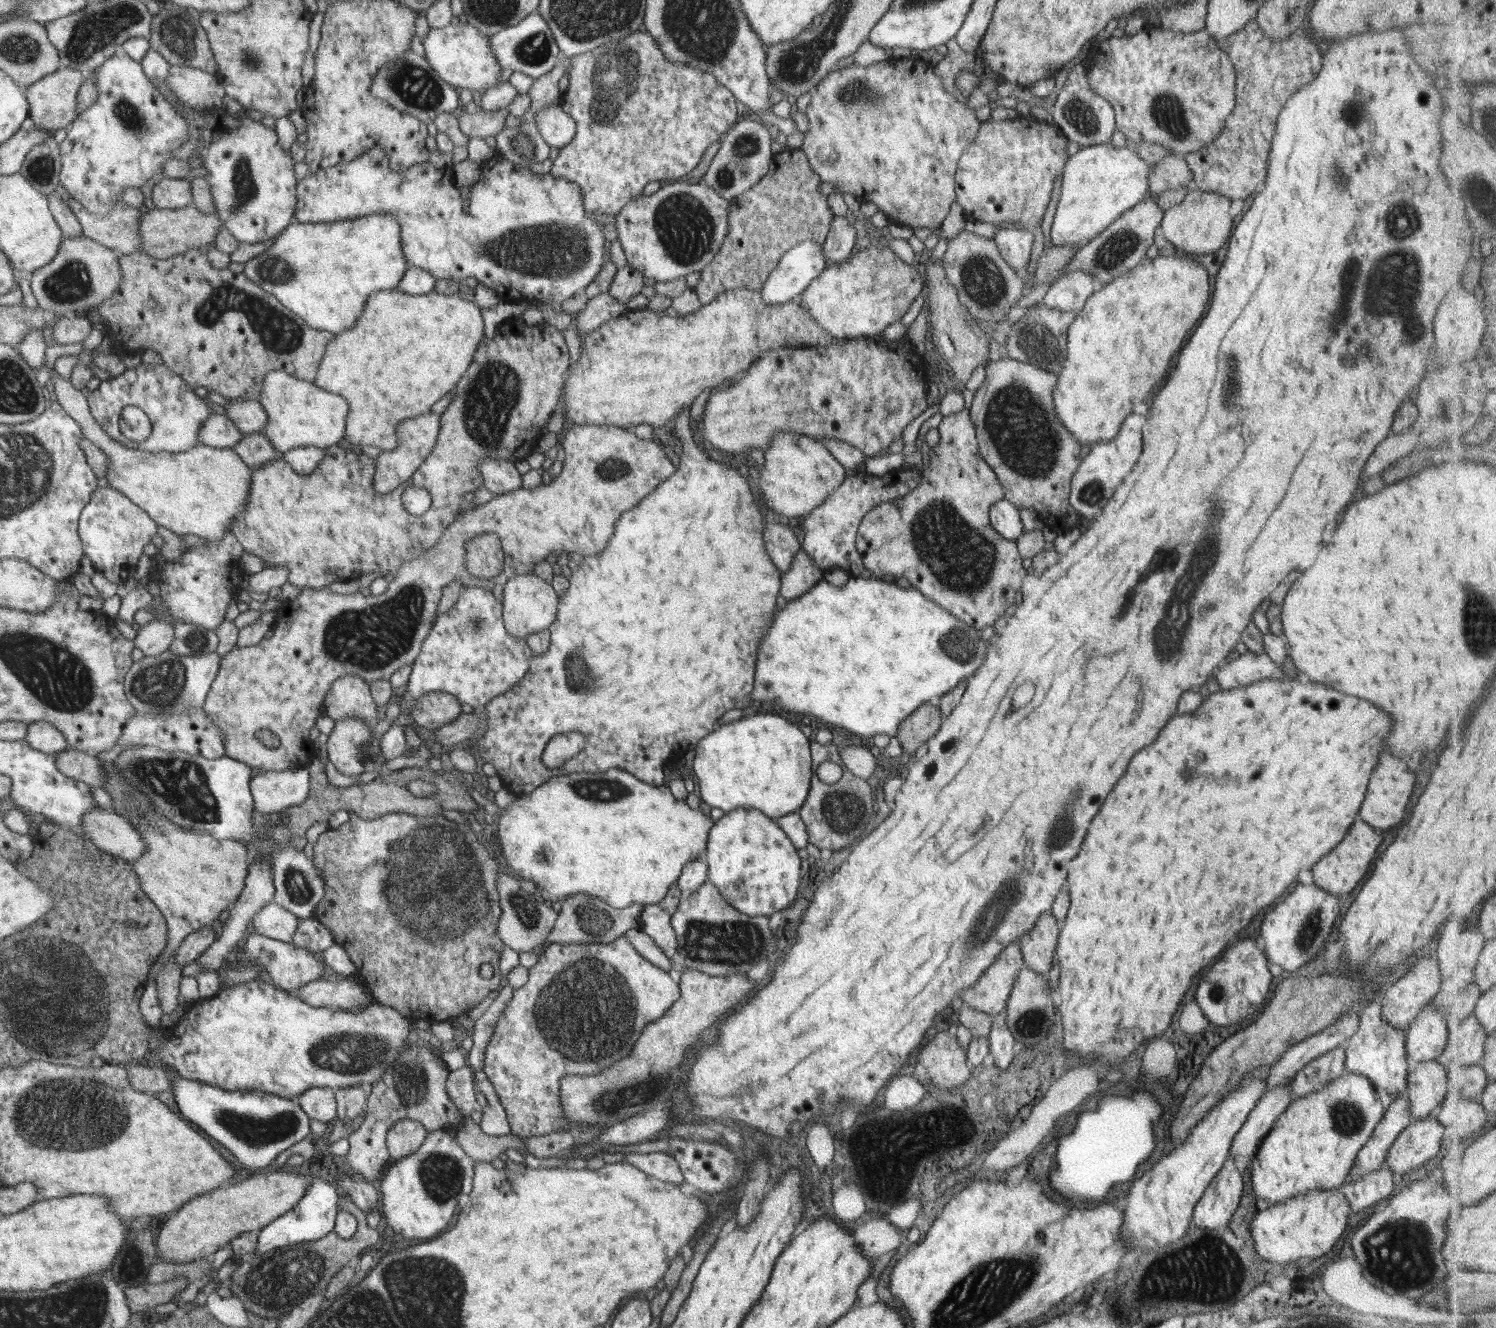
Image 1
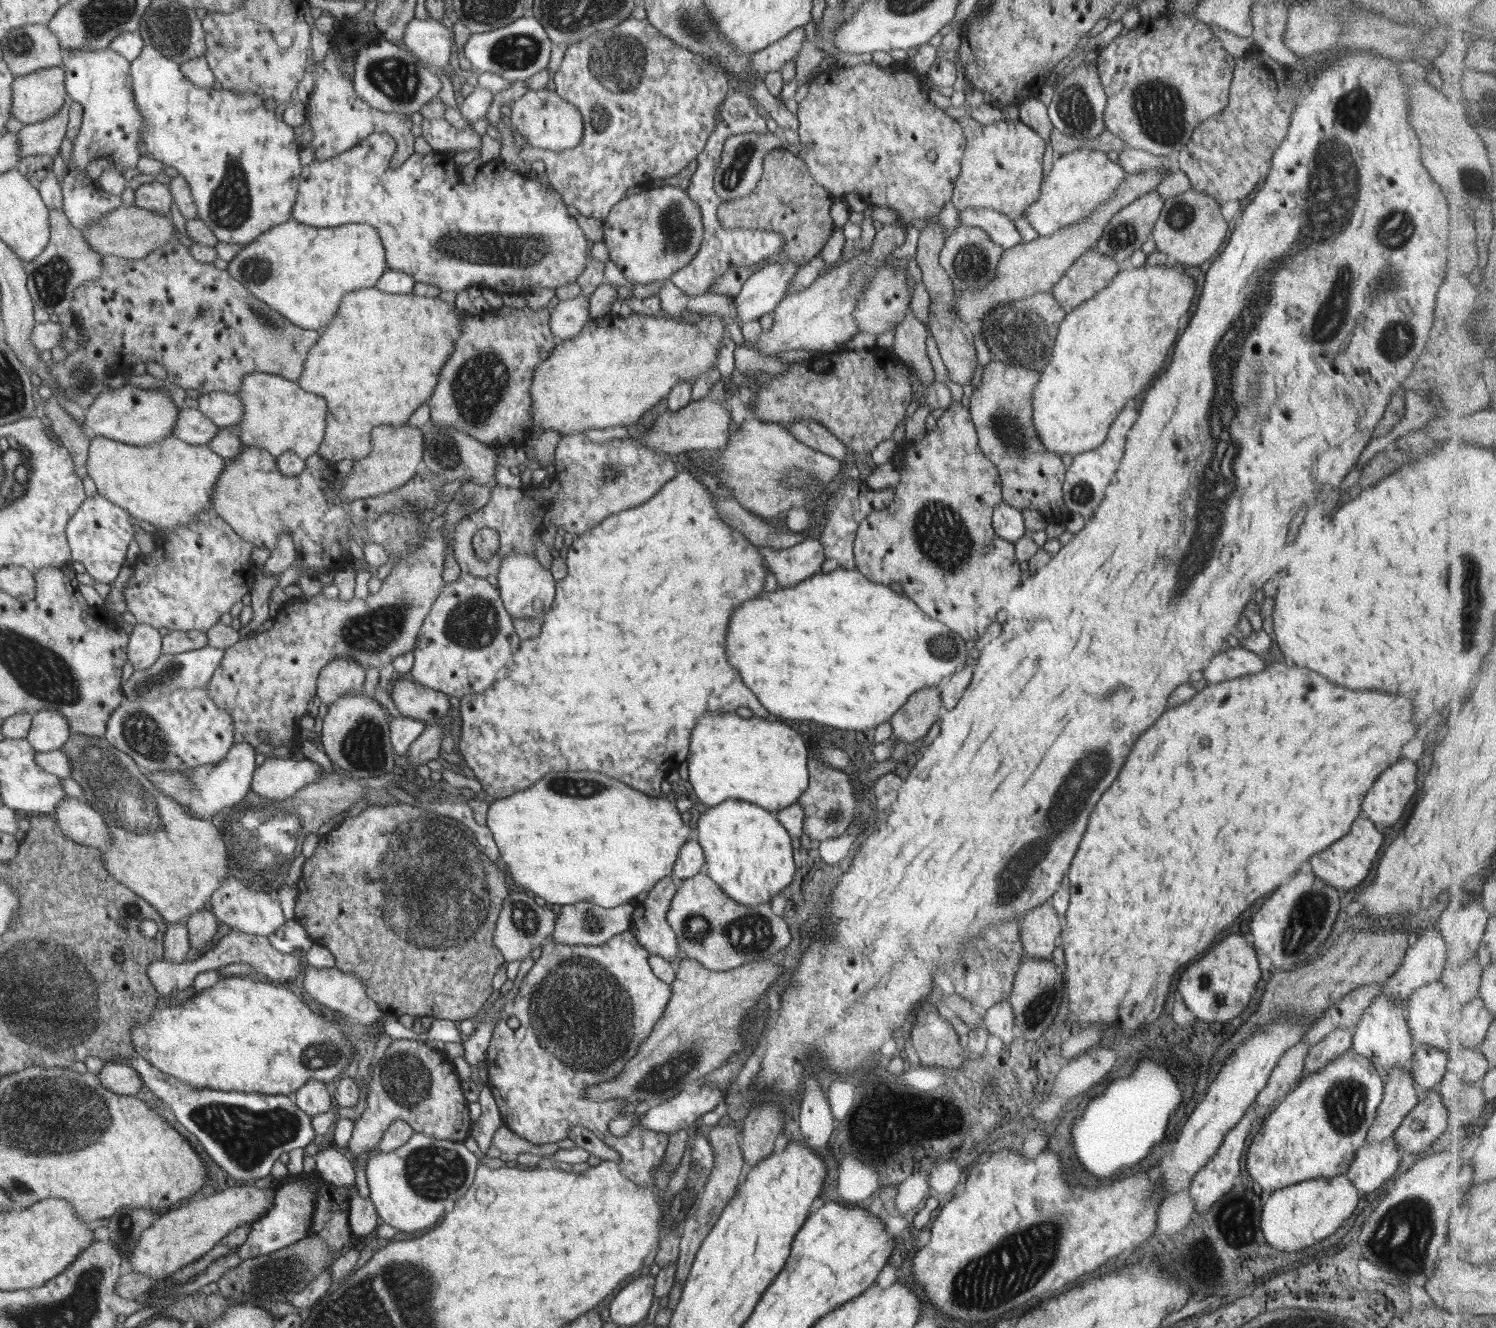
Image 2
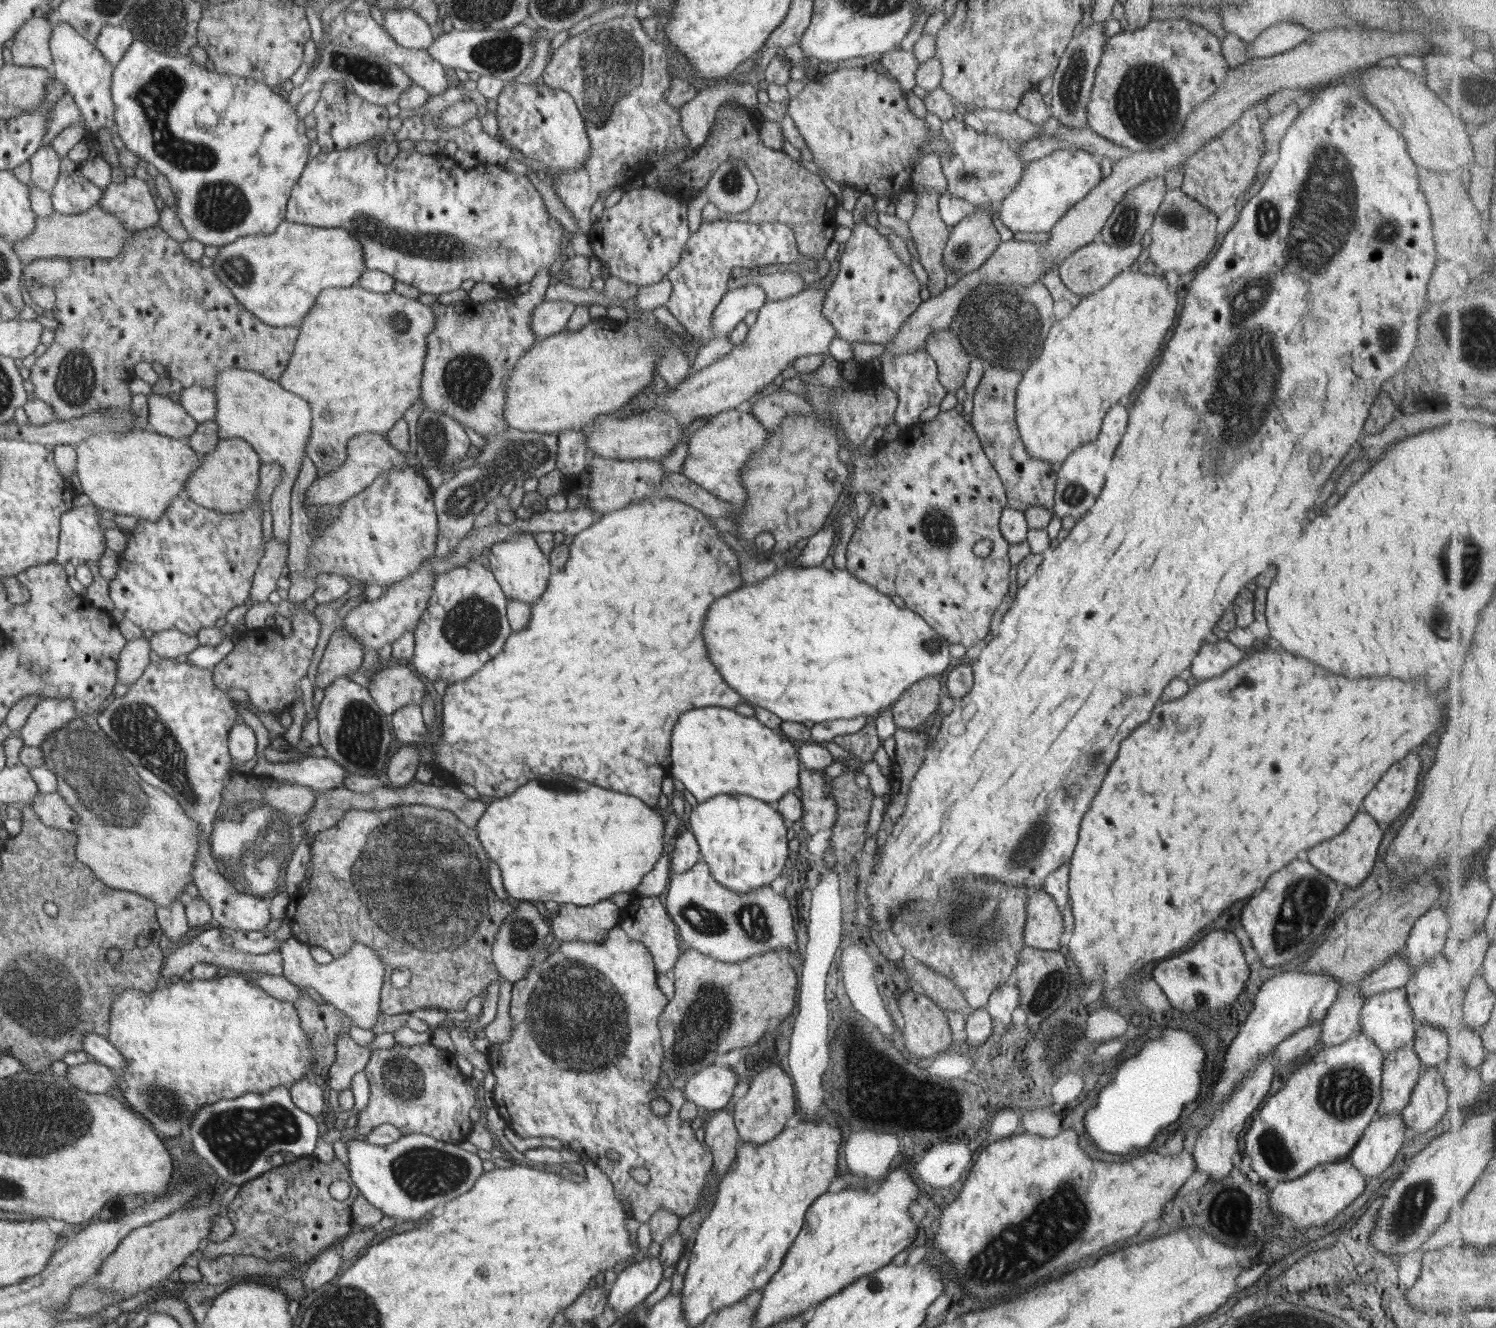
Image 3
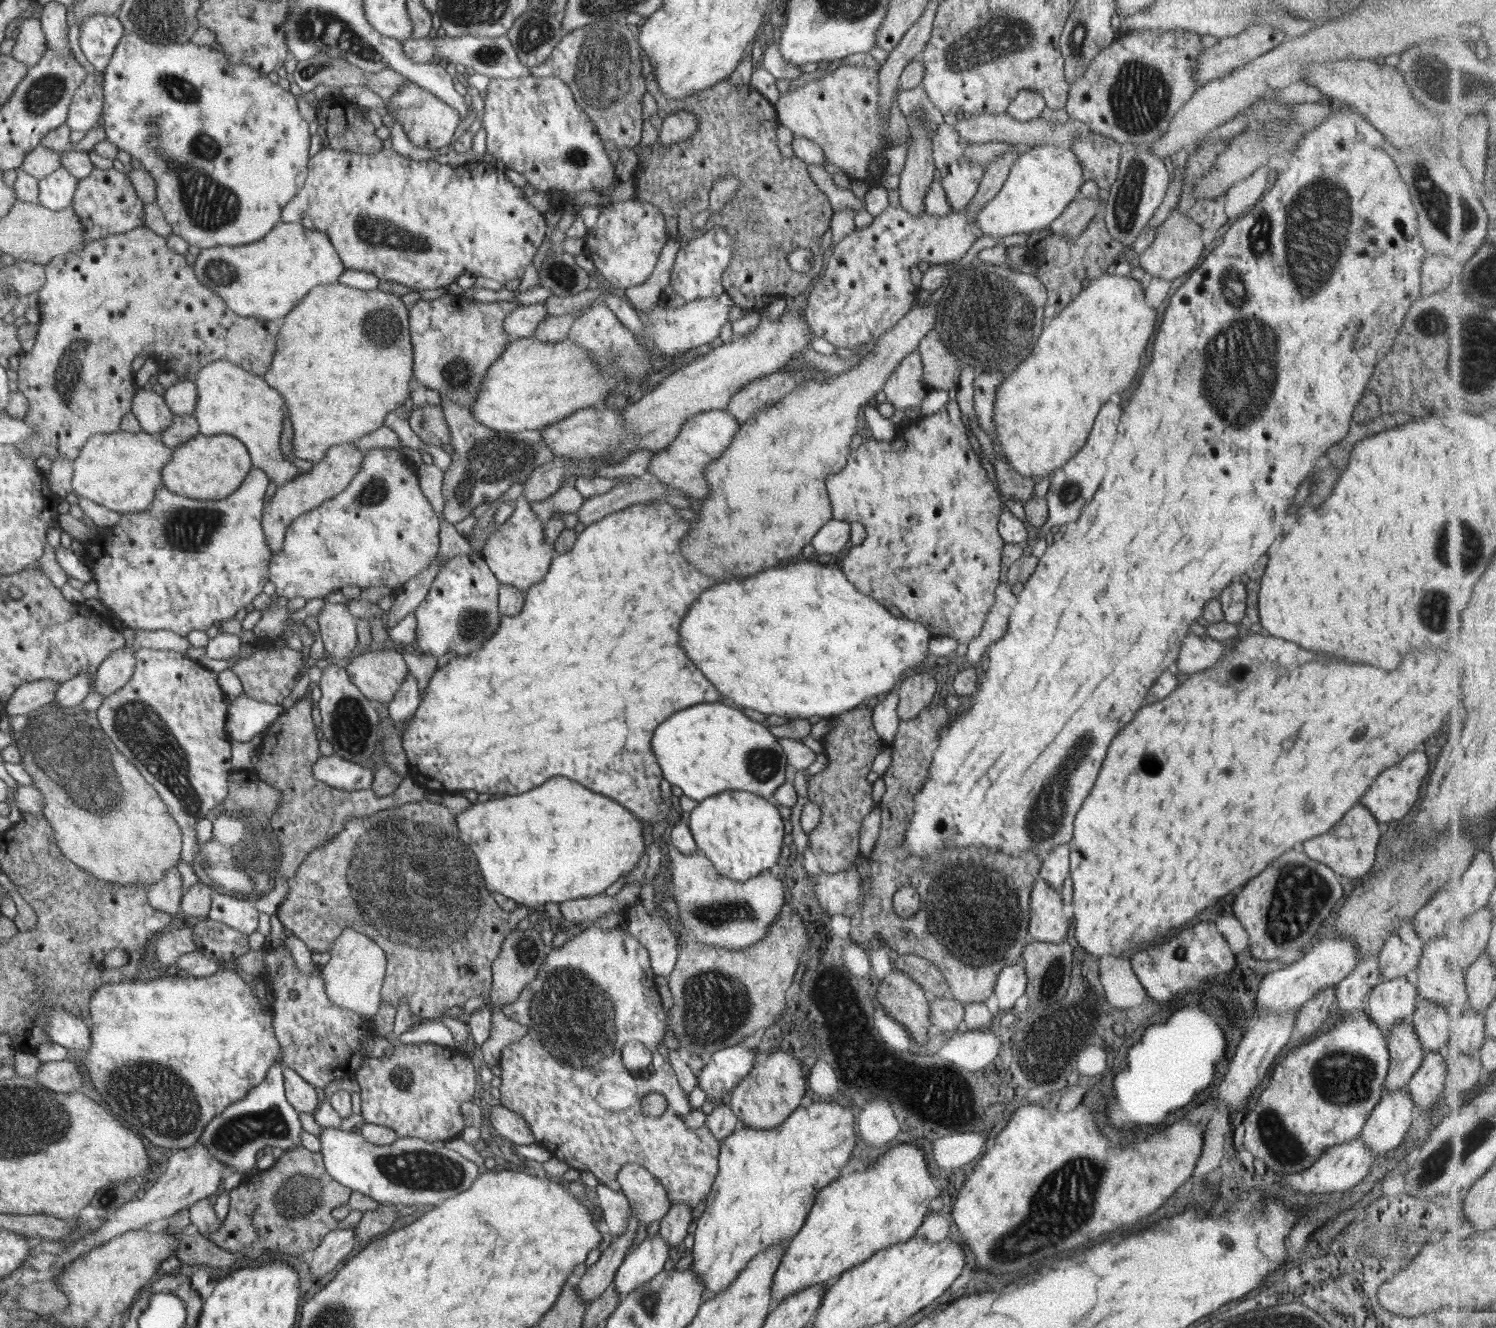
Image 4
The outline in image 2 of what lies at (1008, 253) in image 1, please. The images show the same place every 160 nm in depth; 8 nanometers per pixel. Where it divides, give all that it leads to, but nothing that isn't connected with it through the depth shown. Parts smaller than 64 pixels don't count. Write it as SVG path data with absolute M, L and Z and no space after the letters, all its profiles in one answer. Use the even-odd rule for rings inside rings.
M968 208L959 211L962 224L980 227L996 245L1004 248L1004 251L1020 243L1021 238L1012 217L988 208Z

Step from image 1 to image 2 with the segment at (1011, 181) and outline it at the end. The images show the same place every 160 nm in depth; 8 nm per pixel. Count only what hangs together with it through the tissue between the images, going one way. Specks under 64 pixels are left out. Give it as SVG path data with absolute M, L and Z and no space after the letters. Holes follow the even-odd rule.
M970 116L959 119L967 145L961 171L953 182L952 204L958 210L988 208L1016 217L1041 195L1042 162L1046 141L1031 127L1014 118L983 125Z

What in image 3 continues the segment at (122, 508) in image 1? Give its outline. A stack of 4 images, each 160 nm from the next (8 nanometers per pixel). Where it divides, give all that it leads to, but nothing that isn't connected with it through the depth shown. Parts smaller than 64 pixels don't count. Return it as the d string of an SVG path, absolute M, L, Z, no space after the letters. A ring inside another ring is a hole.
M94 504L68 510L60 524L60 546L56 563L61 565L76 558L80 562L94 560L98 564L107 548L104 528L100 526L100 513Z

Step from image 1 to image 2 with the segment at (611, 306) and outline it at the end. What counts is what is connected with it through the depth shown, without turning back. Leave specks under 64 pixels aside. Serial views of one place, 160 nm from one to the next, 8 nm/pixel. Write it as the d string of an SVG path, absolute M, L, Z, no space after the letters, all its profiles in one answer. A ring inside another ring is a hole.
M586 294L559 301L550 314L550 324L557 337L574 338L590 320L590 301Z

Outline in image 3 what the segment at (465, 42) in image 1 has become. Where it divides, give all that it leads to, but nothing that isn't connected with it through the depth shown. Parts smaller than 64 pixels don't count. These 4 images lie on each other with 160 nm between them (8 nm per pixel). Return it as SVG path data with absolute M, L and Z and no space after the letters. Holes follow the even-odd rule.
M411 8L382 10L386 31L395 42L408 49L426 49L435 42L436 31Z

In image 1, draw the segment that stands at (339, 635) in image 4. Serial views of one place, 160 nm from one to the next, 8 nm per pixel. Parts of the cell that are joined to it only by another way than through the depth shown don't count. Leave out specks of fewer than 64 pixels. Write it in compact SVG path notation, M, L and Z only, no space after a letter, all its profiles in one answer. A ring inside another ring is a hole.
M345 674L328 689L327 716L333 721L359 718L370 724L376 718L376 706L364 677Z

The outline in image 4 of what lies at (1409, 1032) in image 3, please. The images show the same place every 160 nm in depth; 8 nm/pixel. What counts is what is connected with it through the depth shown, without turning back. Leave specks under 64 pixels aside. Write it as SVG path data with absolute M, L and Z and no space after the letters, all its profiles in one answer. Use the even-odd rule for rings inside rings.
M1412 977L1381 980L1370 990L1363 1012L1387 1036L1397 1022L1412 1018L1417 1001L1417 986Z

